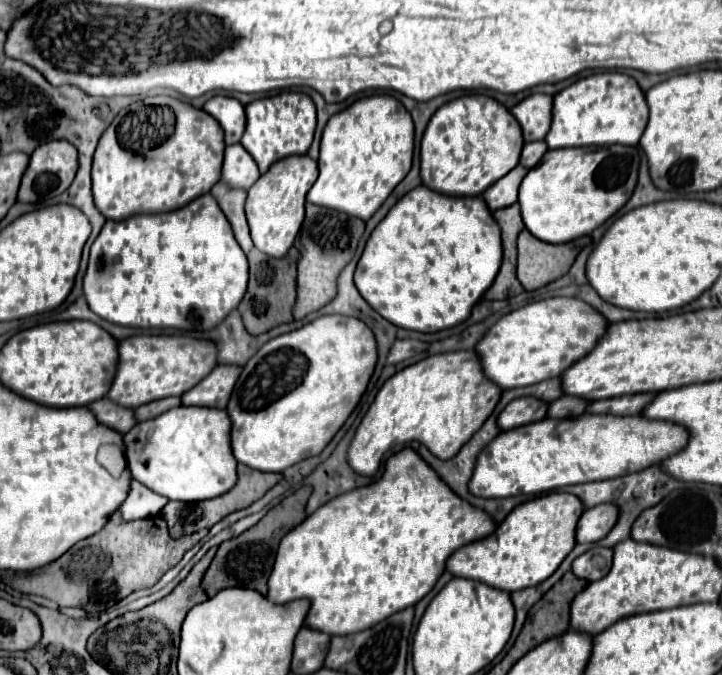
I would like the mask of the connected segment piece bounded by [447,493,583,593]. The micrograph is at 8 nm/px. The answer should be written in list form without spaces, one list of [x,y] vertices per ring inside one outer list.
[[[569,493],[541,495],[521,503],[505,517],[495,533],[457,549],[447,561],[447,571],[453,577],[475,579],[507,593],[535,587],[551,577],[575,547],[575,525],[581,513],[583,505]]]

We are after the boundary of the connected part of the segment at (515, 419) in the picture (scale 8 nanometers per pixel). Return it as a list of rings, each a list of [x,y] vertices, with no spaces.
[[[519,397],[513,399],[497,417],[499,429],[507,431],[507,429],[515,429],[533,421],[541,421],[547,413],[547,403],[535,397]]]

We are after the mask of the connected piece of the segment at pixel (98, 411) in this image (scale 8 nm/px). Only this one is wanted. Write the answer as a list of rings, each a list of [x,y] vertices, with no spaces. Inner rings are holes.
[[[107,399],[93,401],[87,407],[97,417],[99,423],[103,423],[119,433],[127,433],[135,425],[133,411],[127,411],[125,407],[115,407],[115,403],[107,403]]]

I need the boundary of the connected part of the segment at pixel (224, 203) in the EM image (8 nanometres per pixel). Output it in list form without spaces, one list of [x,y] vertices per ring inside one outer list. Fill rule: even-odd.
[[[217,183],[211,189],[211,195],[217,199],[221,211],[225,213],[227,221],[231,223],[237,243],[241,245],[241,249],[245,253],[249,253],[253,249],[253,241],[251,241],[249,225],[247,225],[247,217],[245,217],[247,193],[245,191],[235,191],[235,189],[231,189],[231,187],[223,185],[223,183]]]

